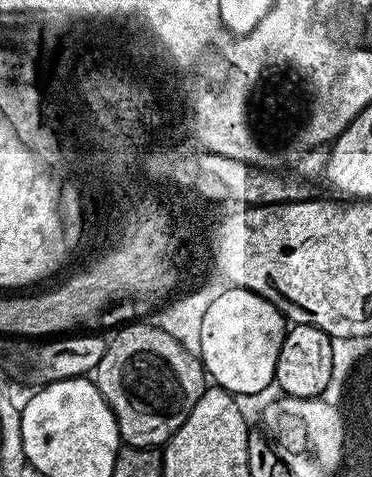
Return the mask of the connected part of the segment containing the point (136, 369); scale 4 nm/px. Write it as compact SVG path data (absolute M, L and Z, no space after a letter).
M135 322L120 327L123 329L107 340L107 349L95 368L93 379L105 402L113 410L120 441L129 448L158 449L171 439L172 434L183 425L185 418L189 418L193 406L197 406L197 398L201 398L203 389L208 387L209 380L198 355L181 346L177 338L165 334L165 330L156 328L154 323L133 323Z

